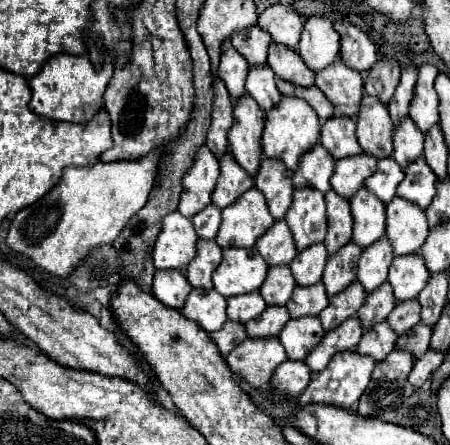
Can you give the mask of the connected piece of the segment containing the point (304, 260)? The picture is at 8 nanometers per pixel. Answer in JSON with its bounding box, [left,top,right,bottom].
[290,244,328,286]

